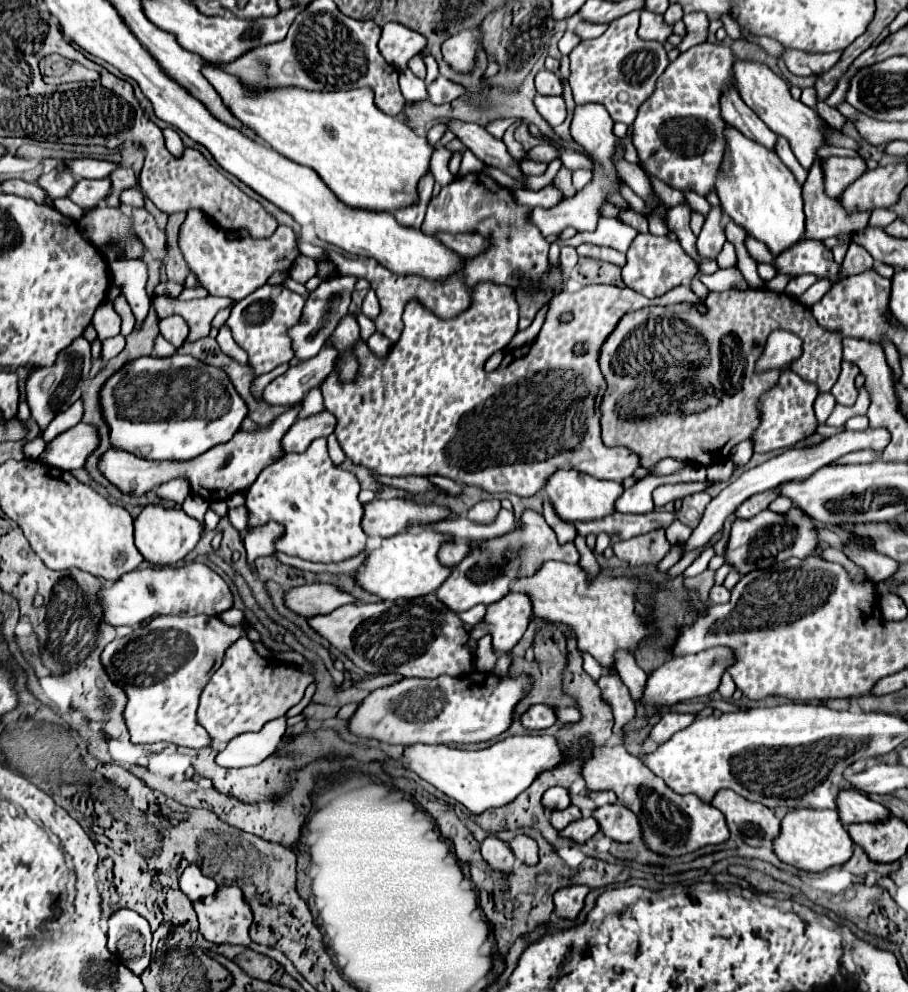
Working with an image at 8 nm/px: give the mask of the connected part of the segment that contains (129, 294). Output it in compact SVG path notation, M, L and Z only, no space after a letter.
M143 259L113 261L113 263L109 263L109 273L111 273L111 283L121 289L121 295L131 305L135 319L137 319L137 327L139 327L151 307L149 295L145 291L147 263Z

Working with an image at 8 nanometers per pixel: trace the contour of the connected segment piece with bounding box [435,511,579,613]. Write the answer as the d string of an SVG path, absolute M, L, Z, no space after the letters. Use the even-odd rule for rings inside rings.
M525 511L521 515L521 521L523 521L523 529L513 529L511 533L507 533L503 537L483 541L483 547L479 541L479 547L475 547L475 551L471 551L451 571L449 579L445 579L445 583L435 591L437 599L441 599L441 603L445 603L445 607L451 607L453 613L463 613L479 603L489 605L497 599L503 599L509 593L509 585L519 575L533 575L543 561L549 561L549 559L565 561L565 563L579 561L579 553L577 553L575 545L573 543L559 545L553 529L545 523L545 519L539 513Z

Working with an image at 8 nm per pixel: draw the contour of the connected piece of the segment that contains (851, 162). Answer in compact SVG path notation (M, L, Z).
M827 157L821 159L821 167L825 171L825 193L829 197L839 197L839 193L867 169L859 157Z

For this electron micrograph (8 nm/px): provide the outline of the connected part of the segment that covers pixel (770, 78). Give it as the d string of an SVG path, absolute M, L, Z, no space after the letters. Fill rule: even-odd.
M735 61L735 75L739 85L739 95L751 107L757 117L779 137L785 137L791 145L793 155L801 163L803 169L809 169L813 161L817 159L817 151L823 145L829 145L829 133L837 131L833 129L825 119L821 119L815 109L807 107L805 103L797 101L789 93L789 85L775 75L767 65L761 63L747 63L747 61Z

